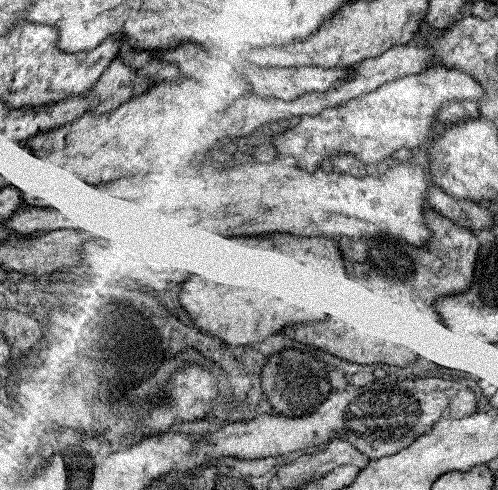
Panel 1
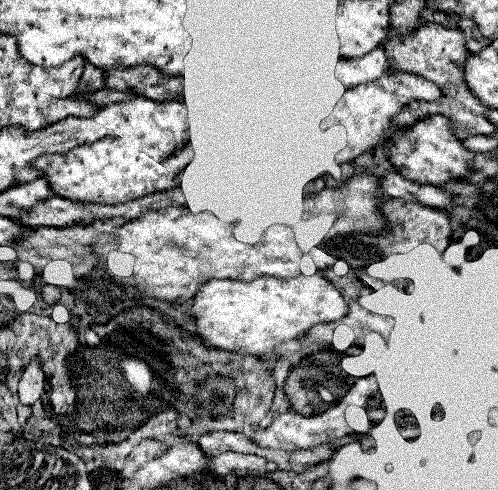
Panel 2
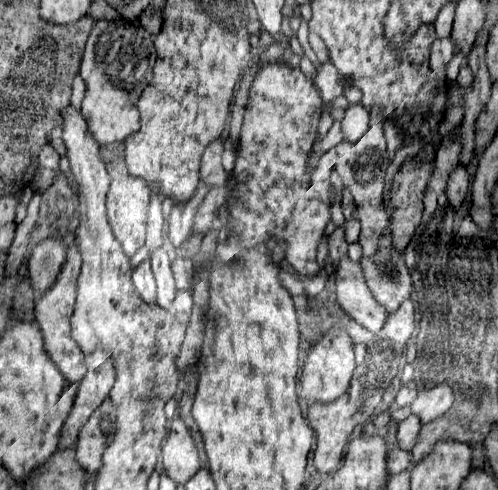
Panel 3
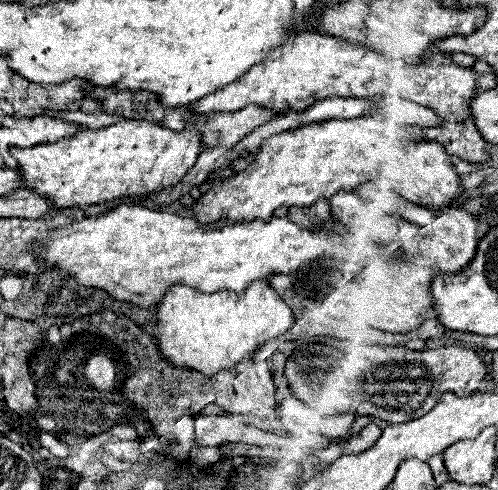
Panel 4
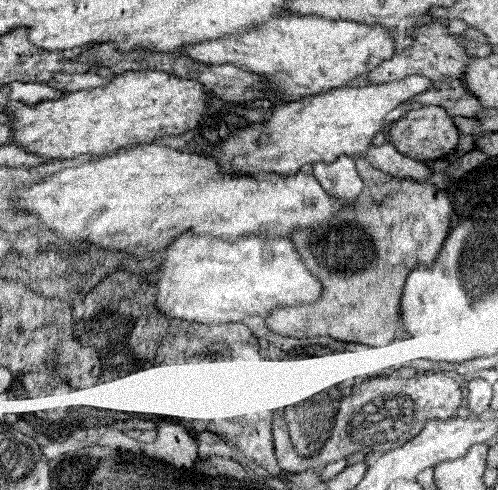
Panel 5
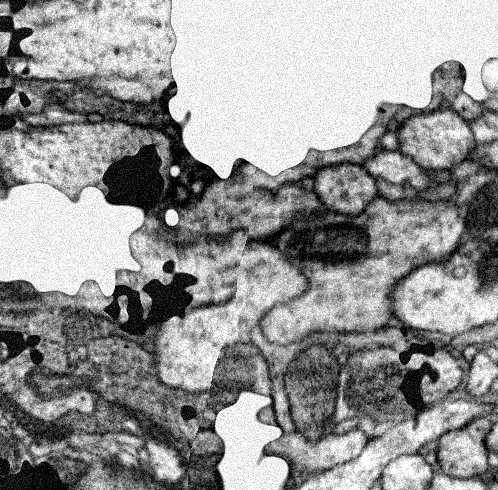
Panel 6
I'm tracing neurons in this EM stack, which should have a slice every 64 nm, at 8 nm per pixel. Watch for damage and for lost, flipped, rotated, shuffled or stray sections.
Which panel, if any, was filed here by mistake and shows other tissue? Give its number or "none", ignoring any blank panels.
3

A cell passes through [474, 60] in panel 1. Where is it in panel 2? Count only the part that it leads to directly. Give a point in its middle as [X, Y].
[433, 53]

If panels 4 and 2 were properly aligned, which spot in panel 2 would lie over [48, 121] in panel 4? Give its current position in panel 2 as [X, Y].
[68, 127]

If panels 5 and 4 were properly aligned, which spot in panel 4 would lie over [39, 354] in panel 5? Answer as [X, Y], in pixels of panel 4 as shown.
[18, 373]

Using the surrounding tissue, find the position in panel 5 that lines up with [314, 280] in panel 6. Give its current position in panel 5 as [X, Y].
[322, 289]

